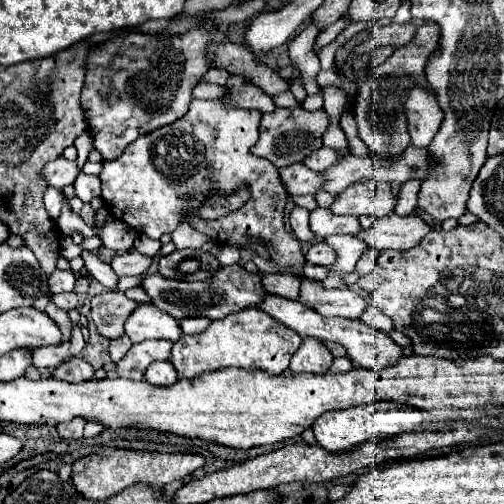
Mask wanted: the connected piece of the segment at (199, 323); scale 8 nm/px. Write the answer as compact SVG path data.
M185 318L179 322L183 334L201 334L211 324L209 318Z

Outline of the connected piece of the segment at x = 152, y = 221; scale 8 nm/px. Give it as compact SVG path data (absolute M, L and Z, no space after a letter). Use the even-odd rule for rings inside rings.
M193 98L189 112L181 120L137 138L117 160L103 162L99 174L103 182L101 196L113 218L157 240L165 232L171 234L181 222L187 222L219 244L261 240L273 264L303 270L305 256L301 252L301 242L285 230L283 210L289 196L283 194L277 168L249 152L259 136L259 116L259 110L237 110L225 106L221 100ZM241 184L247 184L251 192L249 202L243 204L241 210L217 220L203 220L189 212L213 194L229 196L237 192Z

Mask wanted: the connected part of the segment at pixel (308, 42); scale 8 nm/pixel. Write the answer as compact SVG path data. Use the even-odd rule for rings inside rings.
M309 22L309 26L289 44L289 56L301 70L301 80L303 80L307 94L317 94L321 90L319 84L315 82L315 76L321 70L319 58L313 52L313 44L315 44L317 34L319 34L317 24Z

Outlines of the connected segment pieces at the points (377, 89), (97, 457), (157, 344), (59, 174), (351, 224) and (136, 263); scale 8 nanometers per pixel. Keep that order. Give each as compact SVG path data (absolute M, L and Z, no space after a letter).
M425 22L415 38L397 48L381 66L373 70L373 74L359 86L359 92L355 96L355 120L359 128L361 140L367 144L369 154L373 160L377 158L399 158L405 148L411 144L411 136L407 130L407 116L405 116L405 100L409 94L409 88L421 86L427 92L433 92L425 78L425 66L429 62L429 56L439 48L439 26L435 22Z
M109 448L107 454L93 454L93 456L79 458L73 464L71 480L81 496L89 500L107 500L109 496L115 496L121 490L135 484L163 488L165 484L173 480L185 478L193 470L201 468L203 464L205 464L205 458L199 454L161 454L161 452L133 452L133 450Z
M145 340L141 344L133 344L129 354L117 364L117 374L121 378L143 380L143 374L151 362L169 360L173 342L169 340Z
M59 156L57 160L53 160L53 162L49 162L47 166L45 166L45 178L47 178L47 182L53 186L53 188L65 188L65 186L69 186L69 184L73 184L75 182L75 178L79 176L79 168L77 168L77 164L75 162L69 162L69 160L65 160L63 156Z
M315 208L309 218L309 226L315 232L315 236L325 238L331 234L351 234L355 236L361 226L355 216L335 216L331 210Z
M125 252L125 254L113 256L111 268L115 270L115 274L119 278L121 276L139 276L151 266L151 262L153 262L151 256L143 256L139 252Z

